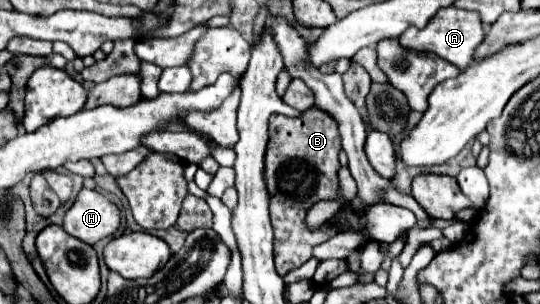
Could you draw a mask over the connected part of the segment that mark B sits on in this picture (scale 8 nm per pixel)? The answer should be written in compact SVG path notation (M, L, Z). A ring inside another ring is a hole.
M312 107L302 117L290 119L284 115L270 117L270 139L266 147L264 177L270 193L270 219L274 227L274 263L276 271L284 277L290 269L304 265L312 257L312 249L338 233L334 225L338 213L320 229L310 231L304 225L308 209L318 201L338 201L338 153L340 153L338 125L328 113Z

